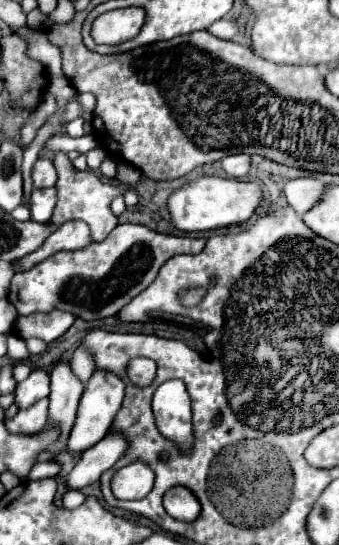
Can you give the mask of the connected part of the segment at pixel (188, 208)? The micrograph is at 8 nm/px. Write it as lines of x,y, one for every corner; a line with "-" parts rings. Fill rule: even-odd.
202,175
172,191
172,195
168,197
168,213
172,219
172,227
180,231
212,231
218,227
228,227
232,223
242,223
250,219
260,199
262,191
256,183

